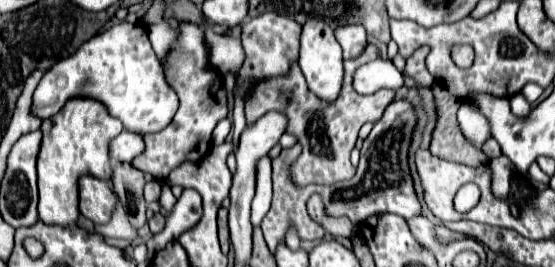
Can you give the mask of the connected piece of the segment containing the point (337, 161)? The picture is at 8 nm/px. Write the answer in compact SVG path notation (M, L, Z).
M369 44L367 50L359 58L345 60L345 82L341 88L341 96L335 104L321 102L315 94L309 92L305 78L297 64L291 66L291 72L287 76L263 80L261 84L257 84L253 94L247 98L247 102L245 102L247 122L255 122L259 116L263 116L269 110L279 110L279 112L287 114L287 118L289 118L287 132L295 134L299 138L299 144L303 146L301 156L297 158L297 162L291 168L291 174L293 174L293 180L297 186L305 186L309 182L337 184L343 180L351 180L351 176L355 176L355 166L351 164L349 154L355 146L359 128L365 122L377 122L381 118L381 112L385 110L385 106L395 98L395 91L390 89L381 89L371 96L363 96L363 94L355 92L355 88L353 88L355 70L375 58L377 58L377 48L373 44Z

